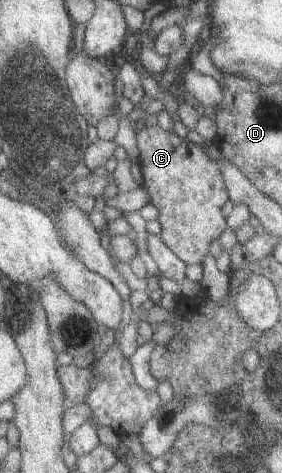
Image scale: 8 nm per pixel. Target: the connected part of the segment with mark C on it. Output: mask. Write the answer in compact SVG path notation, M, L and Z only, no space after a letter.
M144 126L135 133L137 146L137 164L134 168L140 186L149 196L149 202L157 210L155 218L161 229L158 236L168 247L168 250L184 262L184 264L201 264L208 254L208 246L220 233L227 228L221 206L229 200L216 160L203 152L202 148L191 143L186 138L181 139L174 131L165 131L160 127Z

